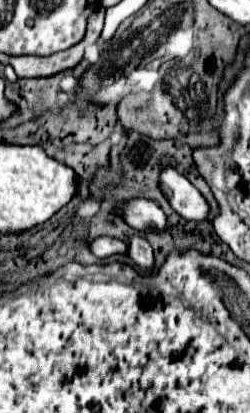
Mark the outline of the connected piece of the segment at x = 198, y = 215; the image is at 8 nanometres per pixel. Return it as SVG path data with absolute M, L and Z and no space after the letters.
M174 167L160 169L160 189L168 199L170 207L182 215L186 221L202 221L206 219L210 207L200 195L200 191Z

